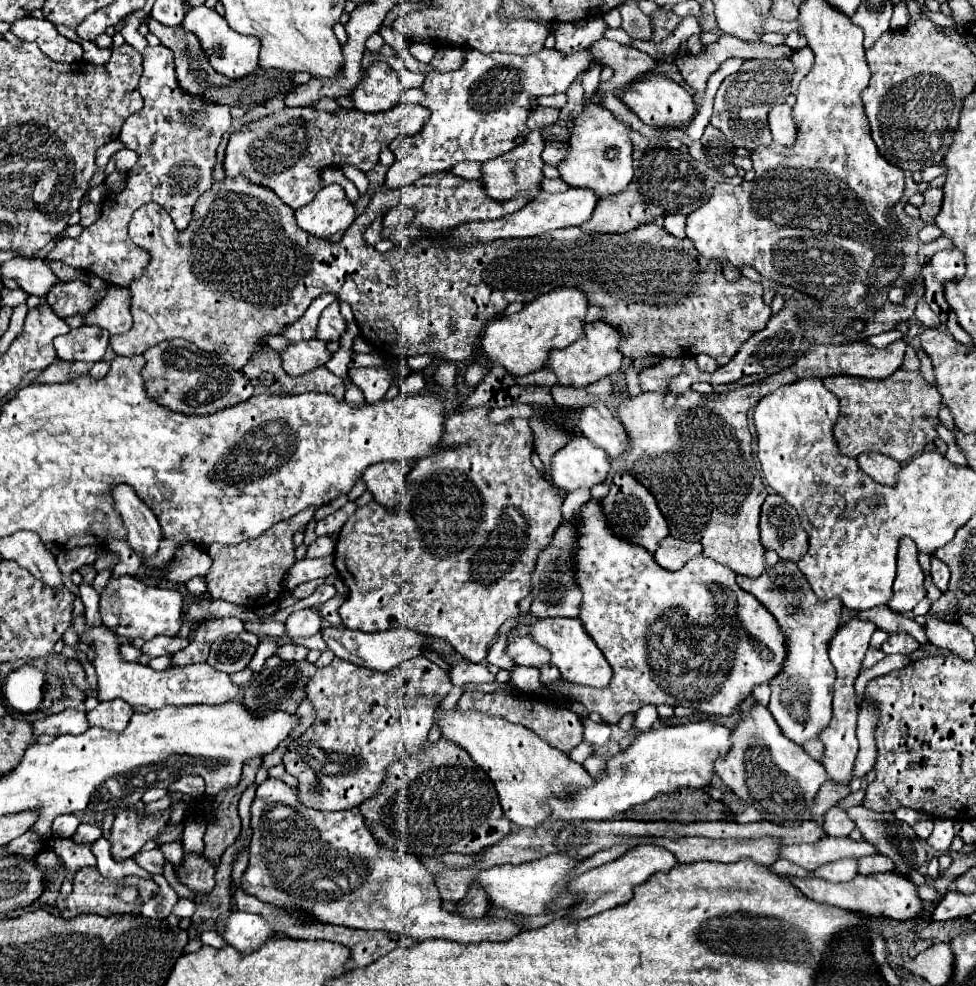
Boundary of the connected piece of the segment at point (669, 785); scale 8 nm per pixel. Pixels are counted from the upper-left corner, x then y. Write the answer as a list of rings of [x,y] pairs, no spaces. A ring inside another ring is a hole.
[[[689,722],[679,726],[657,726],[641,732],[623,752],[607,760],[607,774],[591,788],[583,788],[573,798],[551,800],[553,814],[543,826],[559,820],[613,820],[635,804],[645,804],[657,794],[671,794],[679,788],[705,788],[713,778],[713,764],[731,750],[731,730],[713,722]]]

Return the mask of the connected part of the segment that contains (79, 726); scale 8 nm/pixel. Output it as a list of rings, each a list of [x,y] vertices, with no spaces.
[[[67,710],[67,712],[59,712],[53,714],[45,720],[40,720],[33,725],[33,739],[41,734],[49,734],[54,737],[67,734],[83,734],[89,728],[85,712],[81,710]]]

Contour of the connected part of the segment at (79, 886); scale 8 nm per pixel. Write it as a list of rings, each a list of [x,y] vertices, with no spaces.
[[[87,866],[87,868],[81,868],[75,878],[73,878],[73,892],[67,900],[57,900],[57,910],[63,918],[73,918],[73,916],[79,916],[79,914],[97,914],[97,916],[113,916],[113,914],[119,914],[119,912],[139,912],[141,906],[137,906],[137,910],[133,910],[131,906],[127,904],[119,904],[117,898],[115,898],[115,888],[119,886],[125,886],[125,884],[135,884],[139,888],[139,894],[141,894],[141,902],[147,902],[151,900],[159,886],[153,882],[153,880],[141,880],[137,876],[129,876],[129,878],[121,878],[121,880],[109,880],[109,878],[103,878],[97,868],[93,866]]]

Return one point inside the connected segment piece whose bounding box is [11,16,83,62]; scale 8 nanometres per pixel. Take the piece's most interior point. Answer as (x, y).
(60, 49)

